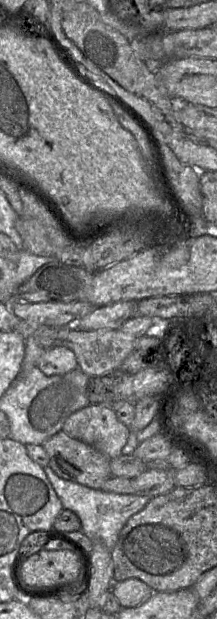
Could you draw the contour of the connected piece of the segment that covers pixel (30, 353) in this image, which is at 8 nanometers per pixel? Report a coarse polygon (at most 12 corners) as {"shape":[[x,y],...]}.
{"shape":[[41,325],[25,339],[19,374],[49,349],[72,350],[89,377],[119,368],[136,338],[120,329]]}

